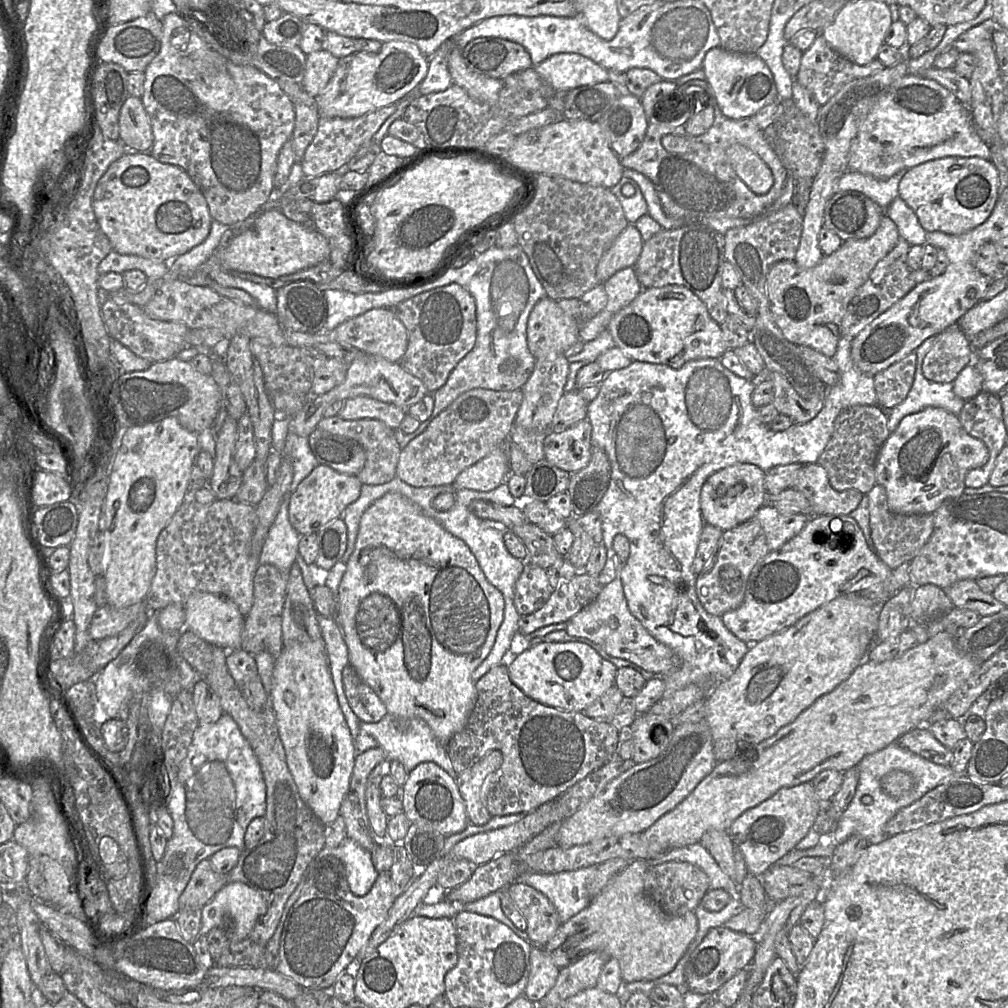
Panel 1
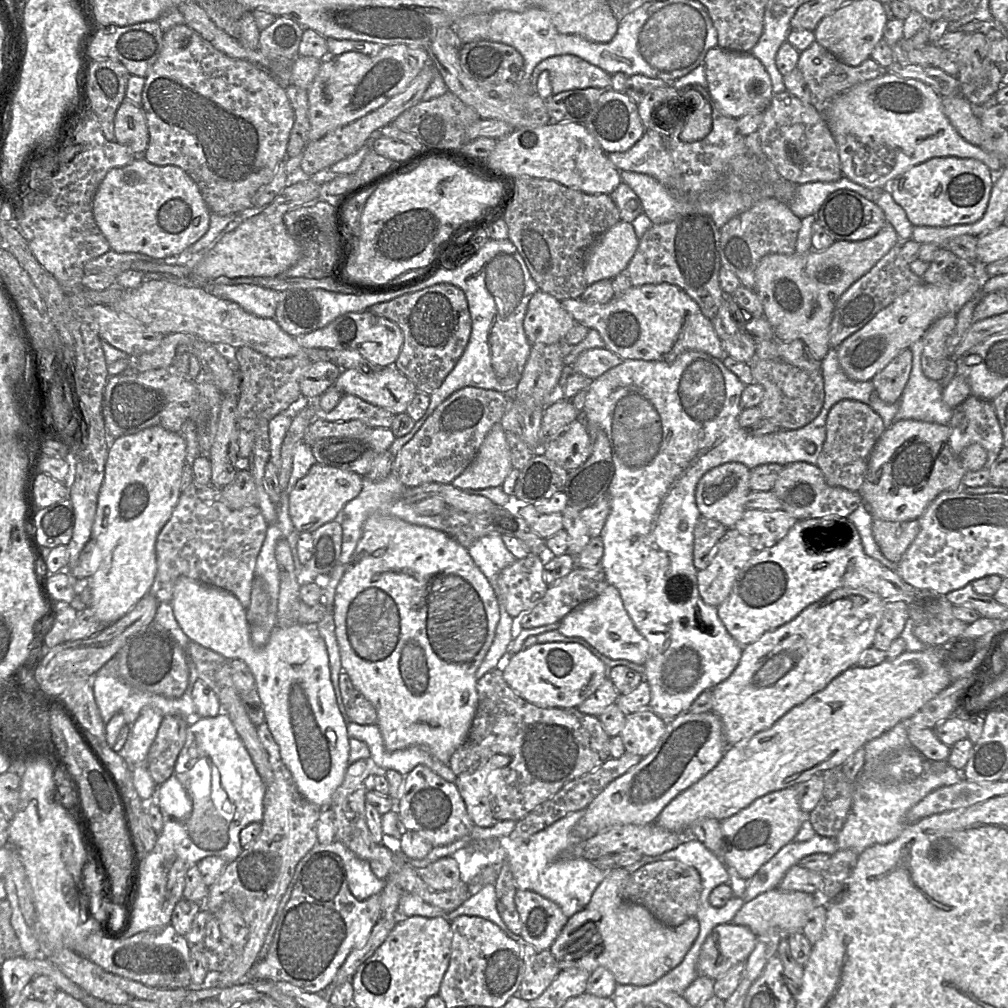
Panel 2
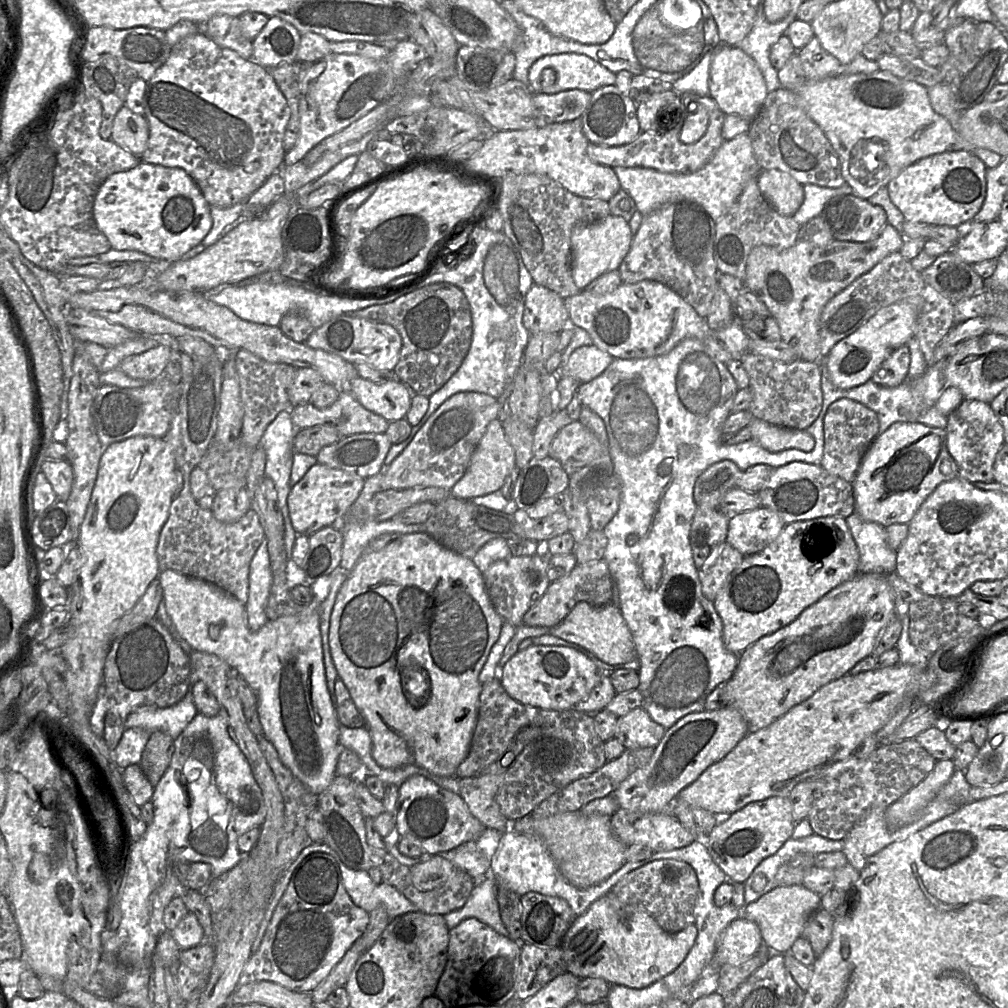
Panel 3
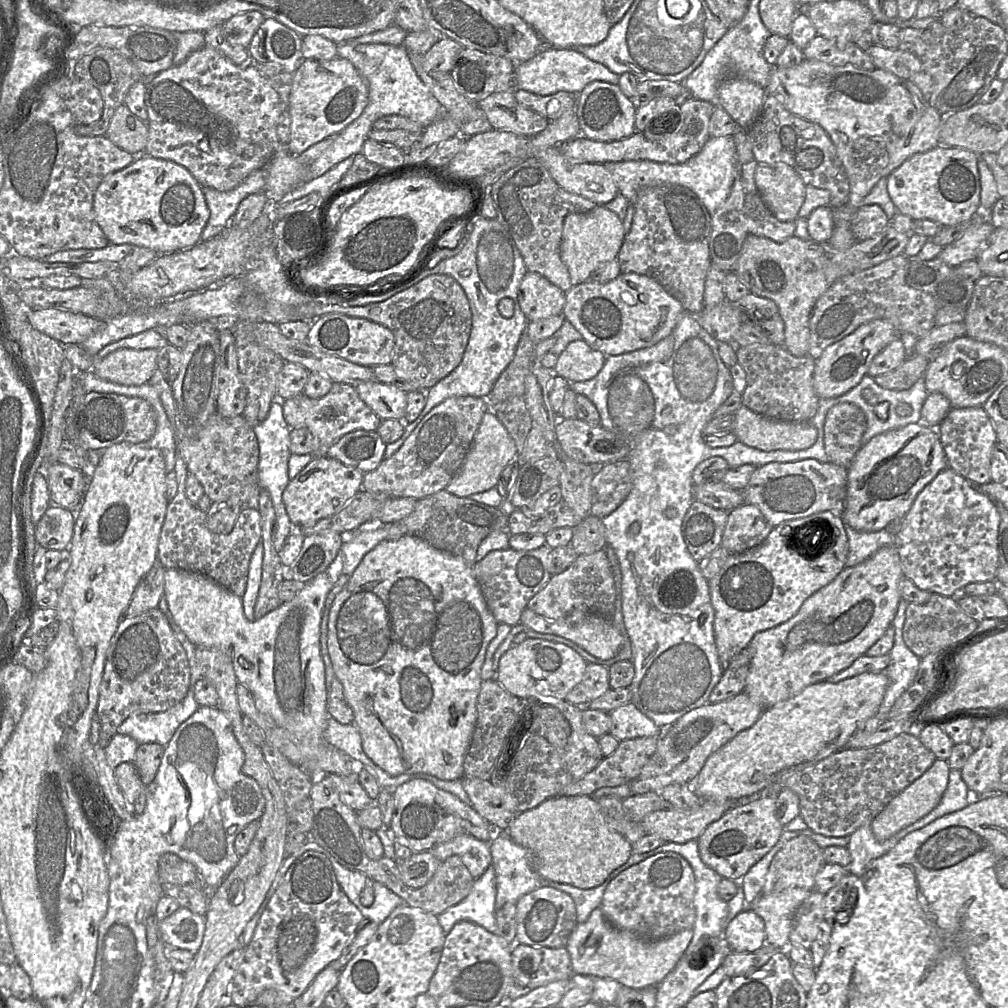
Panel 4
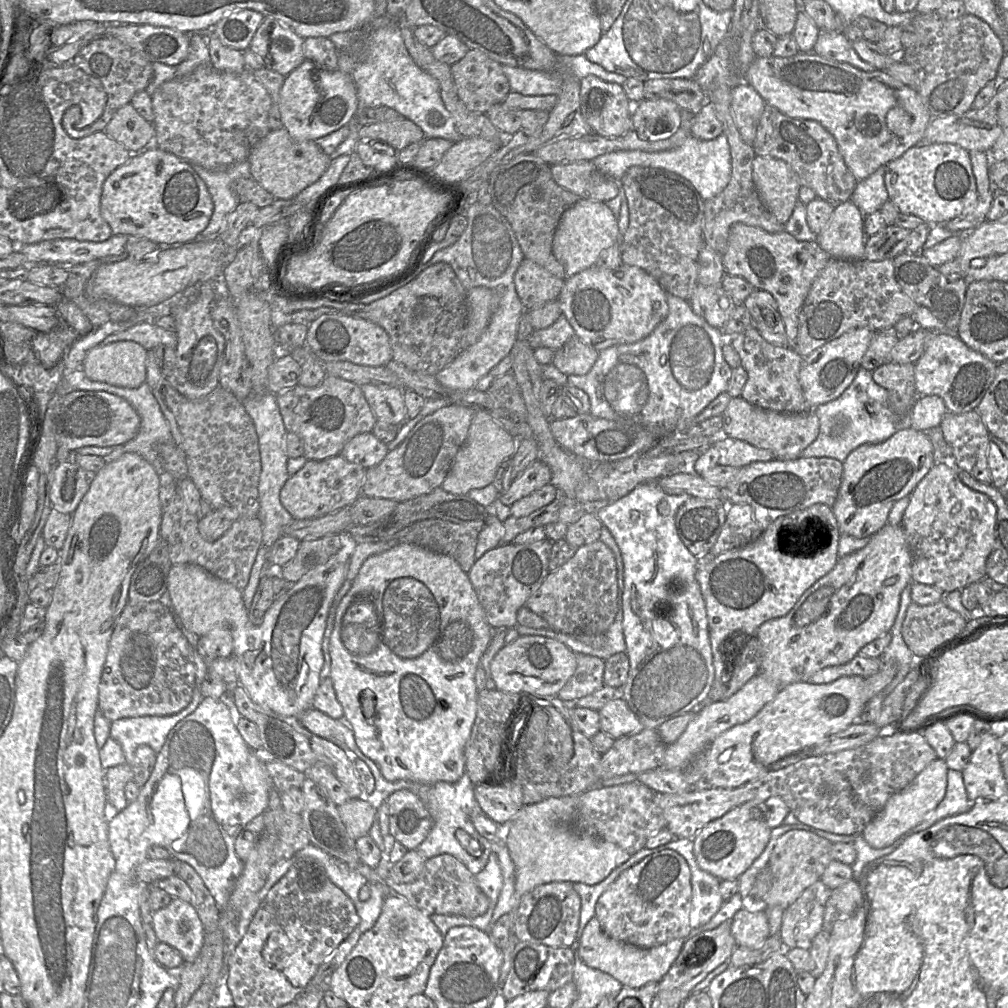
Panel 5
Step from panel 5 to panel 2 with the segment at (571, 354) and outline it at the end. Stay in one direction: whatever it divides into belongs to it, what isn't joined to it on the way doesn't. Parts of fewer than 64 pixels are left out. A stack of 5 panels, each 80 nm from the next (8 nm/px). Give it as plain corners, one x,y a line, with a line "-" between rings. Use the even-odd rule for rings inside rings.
604,347
582,352
572,366
574,372
581,373
594,380
622,362
623,359
620,356

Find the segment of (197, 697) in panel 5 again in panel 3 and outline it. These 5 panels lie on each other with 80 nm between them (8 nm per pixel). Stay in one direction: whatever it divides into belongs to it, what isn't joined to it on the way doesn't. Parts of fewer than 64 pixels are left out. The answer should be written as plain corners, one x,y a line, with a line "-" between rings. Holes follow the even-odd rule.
188,687
185,696
170,707
139,706
128,715
125,729
140,727
152,732
160,730
175,739
197,713
198,711
193,701
193,689

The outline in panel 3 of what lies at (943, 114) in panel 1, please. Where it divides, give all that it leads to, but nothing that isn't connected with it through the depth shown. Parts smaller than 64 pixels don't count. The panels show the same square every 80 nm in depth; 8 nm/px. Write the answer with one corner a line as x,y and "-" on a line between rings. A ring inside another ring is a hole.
878,70
874,73
865,74
865,73
857,73
857,74
847,74
847,75
839,75
829,78
824,78
818,81
806,81
806,83
801,86
796,92
797,95
802,99
804,103
804,108
806,109
809,116
821,127
824,131
825,135
831,142
833,148
837,152
840,163
841,163
841,171
845,182
849,184
852,189
854,190
853,195
862,198
868,199
873,196
875,193
878,192
879,189
882,187
886,187
888,183
895,177
897,177
901,171
903,171
906,167
910,166
911,164
919,161
920,159
926,158
928,156
943,153
946,151
966,151
974,154
980,160
984,162
987,168
996,168
1001,160
1002,157
995,152
992,152
987,149
979,148
973,146
969,142
965,141
959,134
956,132
948,120
934,111
931,106
927,88
915,81
903,80
891,72

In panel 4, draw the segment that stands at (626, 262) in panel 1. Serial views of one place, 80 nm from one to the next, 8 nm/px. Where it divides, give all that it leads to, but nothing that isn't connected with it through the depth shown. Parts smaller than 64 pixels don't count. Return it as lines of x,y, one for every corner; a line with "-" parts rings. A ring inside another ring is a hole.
604,205
586,213
570,213
563,223
560,256
566,265
572,286
587,281
603,263
617,258
626,237
623,220

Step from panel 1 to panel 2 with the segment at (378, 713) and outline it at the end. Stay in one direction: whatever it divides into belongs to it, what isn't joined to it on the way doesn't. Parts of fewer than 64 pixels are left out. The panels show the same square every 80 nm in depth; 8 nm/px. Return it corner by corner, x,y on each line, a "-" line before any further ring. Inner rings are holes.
341,670
339,689
349,722
374,725
377,713
373,705
354,687
348,674

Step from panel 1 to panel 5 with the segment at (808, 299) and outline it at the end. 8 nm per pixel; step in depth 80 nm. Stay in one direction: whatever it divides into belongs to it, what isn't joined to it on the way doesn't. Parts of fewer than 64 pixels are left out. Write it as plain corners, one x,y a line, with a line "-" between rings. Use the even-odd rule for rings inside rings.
738,222
730,229
728,248
722,256
722,263
727,274
740,276
756,290
772,295
785,327
787,347
792,348
804,301
814,280
830,259
831,256
816,241
799,241
786,231
770,233
-
889,225
867,237
863,258
869,261
893,259
906,252
910,232
897,225

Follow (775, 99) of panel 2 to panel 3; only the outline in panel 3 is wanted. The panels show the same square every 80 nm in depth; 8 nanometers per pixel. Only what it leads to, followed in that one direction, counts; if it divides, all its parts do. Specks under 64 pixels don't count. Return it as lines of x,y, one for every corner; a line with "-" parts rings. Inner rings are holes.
778,88
770,92
760,111
753,118
747,131
750,136
755,157
762,169
778,169
792,175
802,185
816,184
838,188
844,185
839,156
821,127
809,116
802,99
796,92

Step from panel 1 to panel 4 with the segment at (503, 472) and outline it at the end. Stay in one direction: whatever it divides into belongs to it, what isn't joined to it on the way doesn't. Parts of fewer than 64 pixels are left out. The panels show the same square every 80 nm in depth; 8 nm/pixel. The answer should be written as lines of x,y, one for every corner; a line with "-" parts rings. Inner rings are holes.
488,410
482,417
461,468
445,490
458,497
469,497
496,488
503,469
516,457
517,449
513,439
496,415

